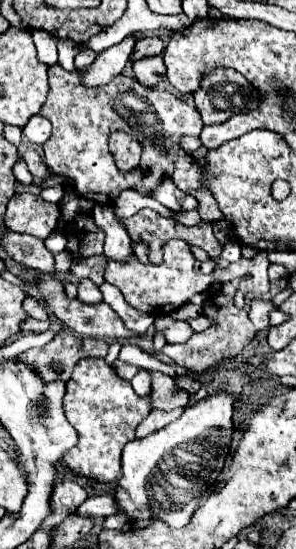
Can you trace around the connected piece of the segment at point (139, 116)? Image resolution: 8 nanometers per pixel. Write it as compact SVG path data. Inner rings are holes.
M55 63L49 67L49 93L39 115L49 119L53 125L51 137L43 143L47 167L73 179L81 197L111 205L119 193L129 187L135 187L139 193L147 195L147 191L159 183L159 175L167 171L173 175L175 185L181 191L197 199L203 221L215 223L221 219L213 195L199 183L201 165L195 165L193 157L189 157L185 151L179 151L183 135L197 137L203 129L199 111L187 101L177 99L169 91L145 87L127 75L117 75L107 85L87 87L83 85L79 71L65 71L59 63ZM111 131L127 131L129 135L143 139L143 159L139 169L123 173L115 167L107 149L107 135Z

